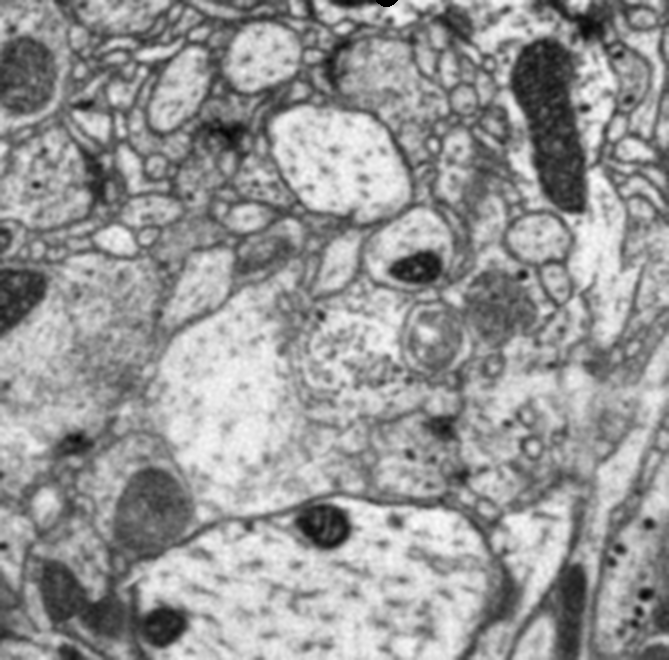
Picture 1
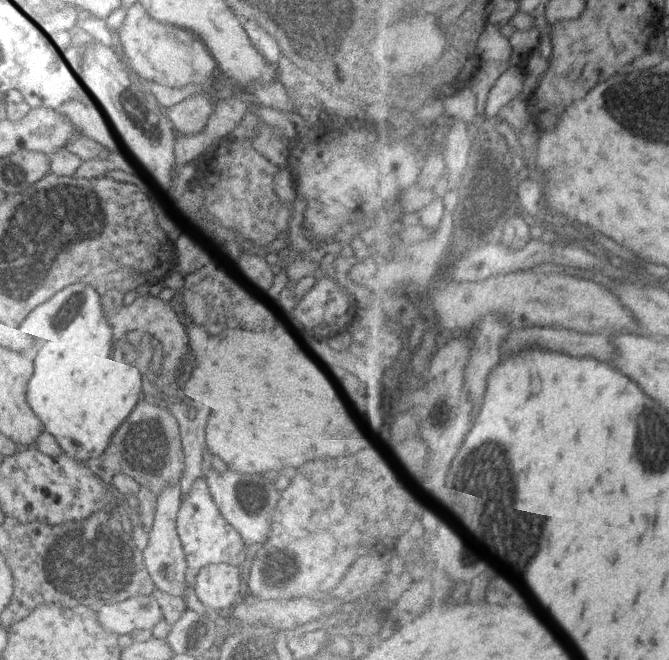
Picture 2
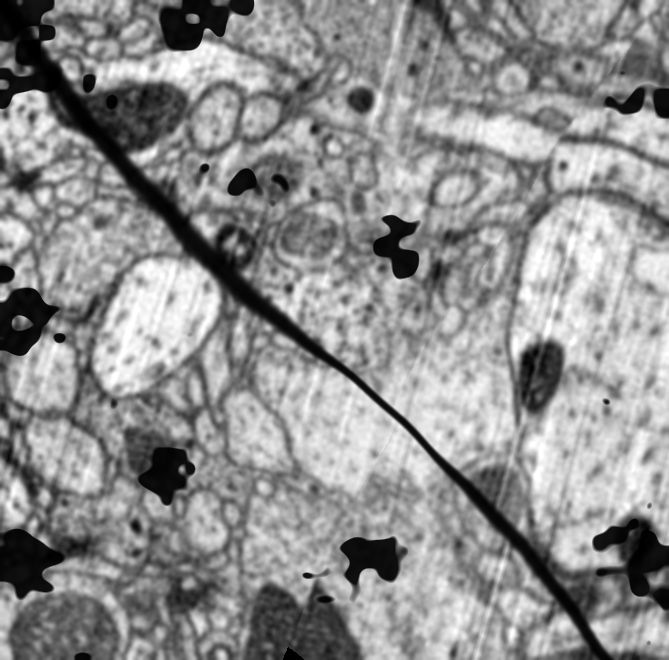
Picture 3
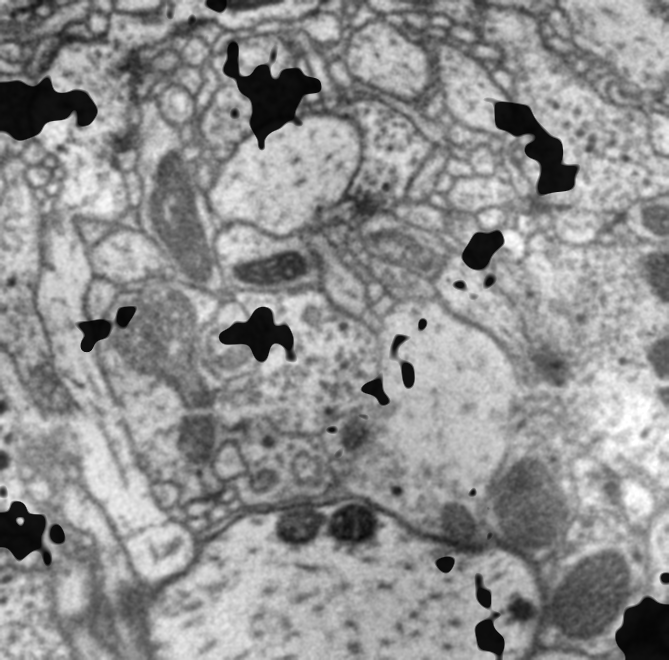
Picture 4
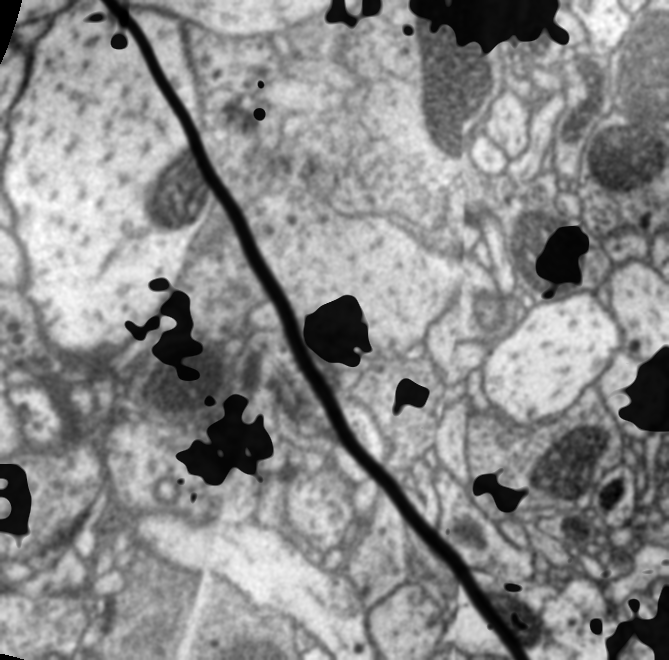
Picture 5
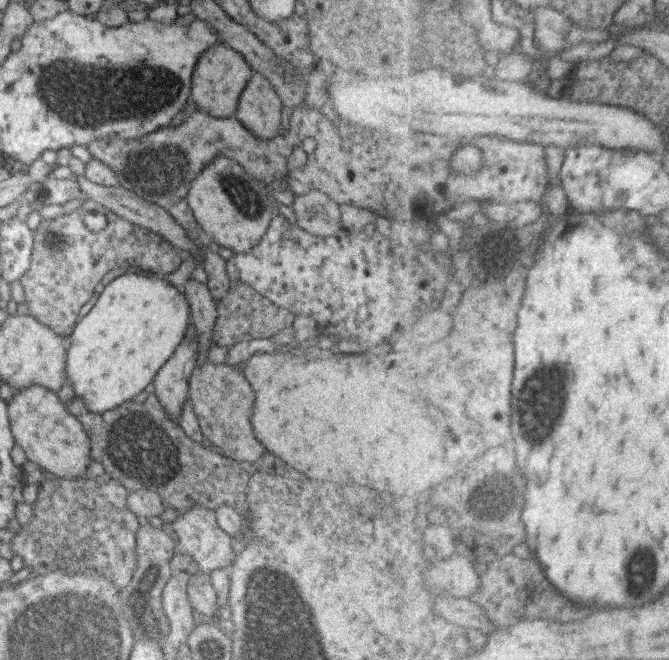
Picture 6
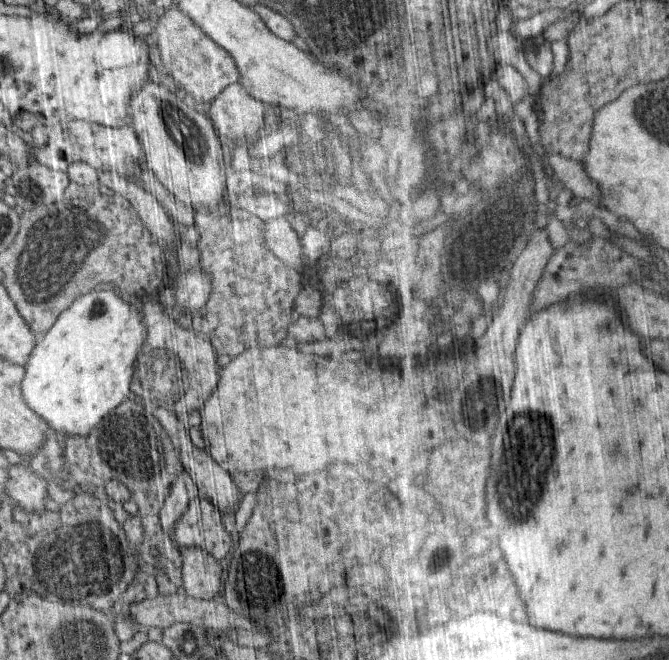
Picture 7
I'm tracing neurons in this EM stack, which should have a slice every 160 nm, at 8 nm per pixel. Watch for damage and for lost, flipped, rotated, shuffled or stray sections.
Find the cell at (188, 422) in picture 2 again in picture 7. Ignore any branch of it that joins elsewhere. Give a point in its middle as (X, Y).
(182, 490)

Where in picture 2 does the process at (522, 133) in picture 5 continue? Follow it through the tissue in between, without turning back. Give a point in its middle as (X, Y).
(217, 586)

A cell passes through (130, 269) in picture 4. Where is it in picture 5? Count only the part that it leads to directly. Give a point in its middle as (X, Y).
(406, 624)

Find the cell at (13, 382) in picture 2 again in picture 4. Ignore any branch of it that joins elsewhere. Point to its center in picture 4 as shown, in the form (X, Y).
(473, 97)

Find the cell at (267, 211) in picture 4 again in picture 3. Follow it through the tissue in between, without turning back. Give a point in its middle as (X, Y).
(162, 310)

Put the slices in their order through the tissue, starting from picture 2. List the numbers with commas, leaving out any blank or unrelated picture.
2, 7, 5, 6, 3, 1, 4

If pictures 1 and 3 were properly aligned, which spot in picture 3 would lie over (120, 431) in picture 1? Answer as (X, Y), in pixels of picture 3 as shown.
(443, 512)

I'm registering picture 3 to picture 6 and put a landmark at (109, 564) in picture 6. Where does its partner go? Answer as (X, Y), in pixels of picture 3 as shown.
(109, 569)

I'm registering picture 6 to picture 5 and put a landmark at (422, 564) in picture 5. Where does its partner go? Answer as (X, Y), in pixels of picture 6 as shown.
(208, 129)

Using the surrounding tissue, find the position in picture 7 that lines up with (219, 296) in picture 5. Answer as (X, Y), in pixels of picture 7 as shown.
(472, 337)

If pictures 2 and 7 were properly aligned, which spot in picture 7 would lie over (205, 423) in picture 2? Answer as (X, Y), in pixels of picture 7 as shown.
(184, 422)

